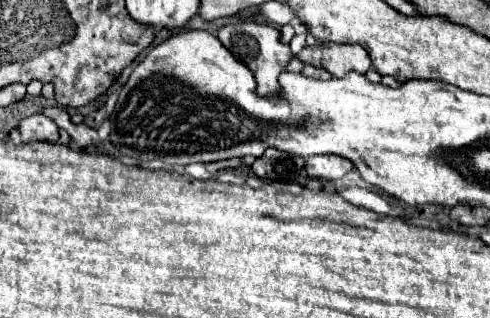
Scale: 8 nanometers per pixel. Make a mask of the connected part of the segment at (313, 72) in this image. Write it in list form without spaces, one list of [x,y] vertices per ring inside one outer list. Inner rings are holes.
[[[306,65],[306,67],[302,69],[302,75],[310,77],[310,79],[316,79],[316,81],[328,81],[328,79],[332,79],[332,75],[330,75],[328,71],[318,69],[318,67],[310,67],[310,65]]]

